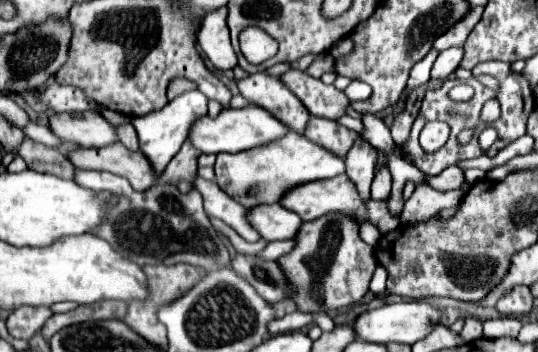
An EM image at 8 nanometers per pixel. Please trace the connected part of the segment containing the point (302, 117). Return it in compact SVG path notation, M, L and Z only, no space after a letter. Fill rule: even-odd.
M268 72L250 74L238 80L238 90L252 104L266 108L276 118L280 118L294 132L302 134L304 126L310 118L306 106L286 88L286 84L278 76L270 76Z

